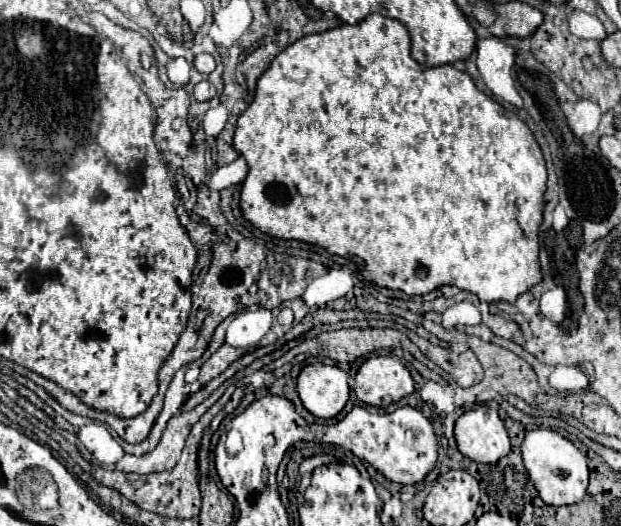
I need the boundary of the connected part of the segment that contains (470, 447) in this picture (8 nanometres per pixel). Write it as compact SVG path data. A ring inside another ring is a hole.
M490 406L464 412L456 420L454 436L458 450L480 464L496 464L512 448L502 418Z

